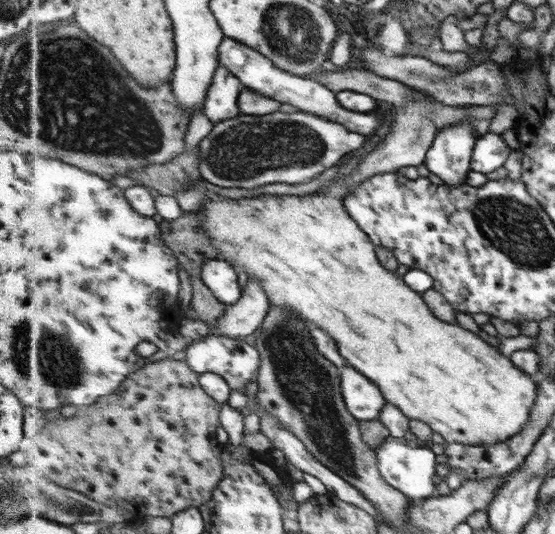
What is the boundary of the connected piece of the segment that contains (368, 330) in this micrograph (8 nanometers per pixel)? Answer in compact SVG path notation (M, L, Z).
M422 92L421 98L414 98L405 106L400 106L397 109L398 112L395 115L395 119L392 119L389 132L384 136L383 141L378 143L376 148L364 157L362 164L358 166L358 170L354 174L334 182L334 185L326 188L324 192L304 195L304 197L298 197L298 195L260 195L260 197L256 196L256 199L225 199L223 202L220 202L218 198L206 198L196 213L199 213L201 216L202 229L210 237L211 245L220 252L220 260L232 263L239 271L241 269L244 270L248 273L249 280L260 280L268 294L271 305L284 307L290 313L296 313L296 317L307 319L311 327L326 329L337 341L340 353L344 359L347 359L348 365L354 366L360 373L363 373L378 385L385 394L387 401L399 407L406 414L406 417L409 417L411 420L418 419L427 423L434 432L442 434L442 437L448 441L448 444L467 444L470 446L489 444L492 447L495 444L508 441L515 435L517 436L527 427L531 420L533 407L539 396L538 378L532 377L525 370L520 369L509 356L502 355L496 346L487 344L477 333L463 329L458 324L448 323L435 317L433 311L426 305L423 294L412 289L405 282L404 277L397 277L396 272L387 270L381 264L381 260L377 256L377 247L374 246L367 233L358 226L358 222L354 221L349 211L346 210L346 197L350 197L354 193L354 189L358 189L370 177L376 177L382 173L399 172L402 167L416 167L420 164L425 164L427 153L434 143L436 131L440 130L431 116L437 111L437 100L428 92Z

